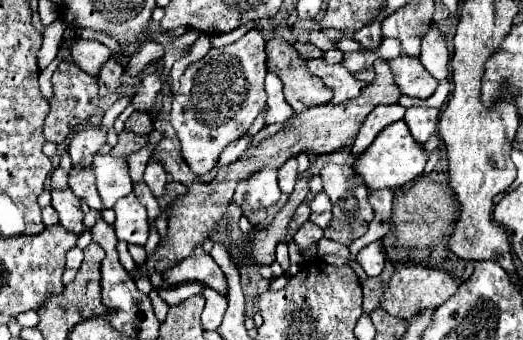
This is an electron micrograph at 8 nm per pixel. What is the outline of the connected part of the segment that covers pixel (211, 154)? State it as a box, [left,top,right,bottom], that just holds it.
[169,30,267,176]

